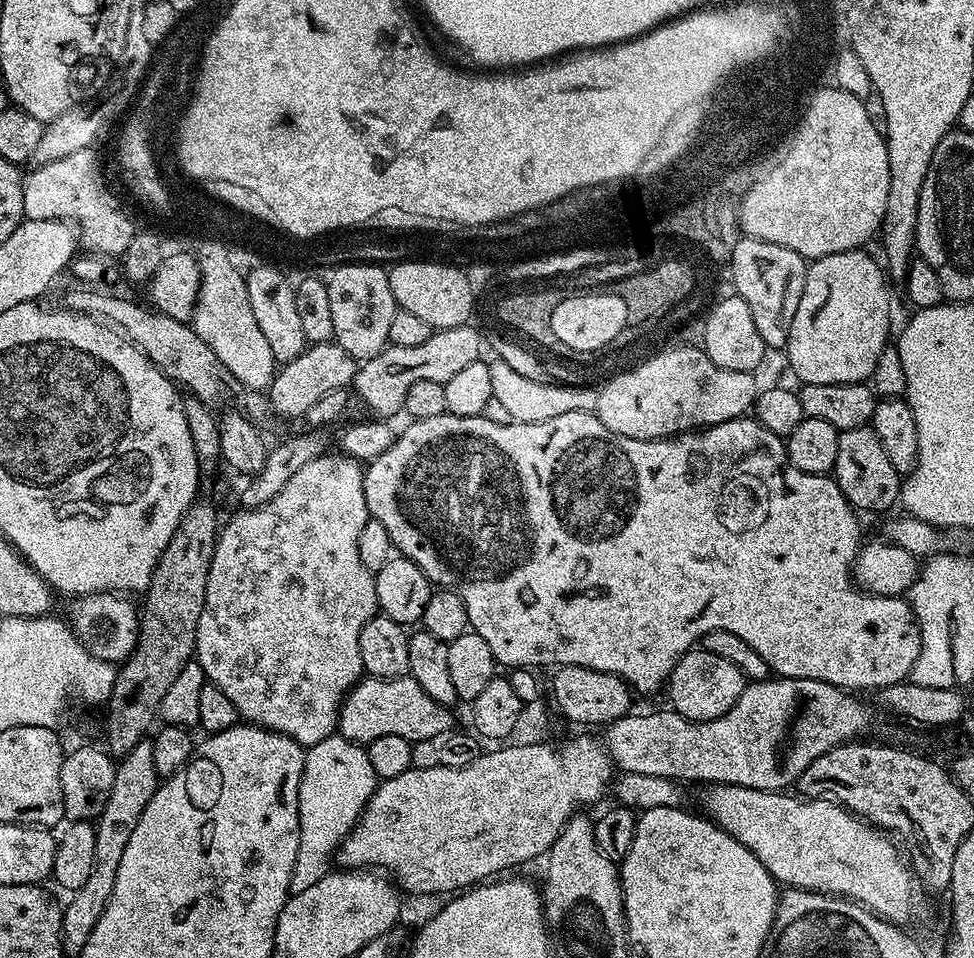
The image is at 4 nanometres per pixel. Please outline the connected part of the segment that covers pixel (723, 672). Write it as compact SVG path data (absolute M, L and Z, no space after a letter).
M703 650L687 652L674 666L666 681L666 693L672 699L671 711L688 720L713 720L730 710L744 693L746 681L742 670L718 654Z

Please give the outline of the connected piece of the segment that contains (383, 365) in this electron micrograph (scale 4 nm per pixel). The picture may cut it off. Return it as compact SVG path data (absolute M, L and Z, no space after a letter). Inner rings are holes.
M469 322L459 324L453 328L442 328L433 331L422 346L389 346L382 354L363 361L357 367L354 381L354 392L360 400L369 408L371 415L376 418L392 418L397 411L403 409L406 402L406 394L414 382L438 382L444 385L459 374L470 362L481 359L482 353L478 350L479 344L485 339L481 329Z

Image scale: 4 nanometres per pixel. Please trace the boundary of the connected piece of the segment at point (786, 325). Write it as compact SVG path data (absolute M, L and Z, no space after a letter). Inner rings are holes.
M741 238L738 246L730 255L732 262L732 284L735 295L741 296L750 306L754 317L754 326L762 334L765 349L787 349L790 338L790 322L798 311L798 302L802 298L806 261L804 257L786 250L786 246L774 246L773 243L759 243L751 238Z

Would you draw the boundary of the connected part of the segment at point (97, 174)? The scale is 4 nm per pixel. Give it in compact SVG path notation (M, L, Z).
M92 148L75 151L66 158L55 159L44 165L35 165L33 172L23 177L24 181L24 214L29 220L67 220L78 223L78 236L89 253L99 254L101 257L123 257L124 251L129 246L131 239L138 231L138 225L128 217L126 209L120 205L118 197L112 193L104 172L100 169L100 160L95 156Z

